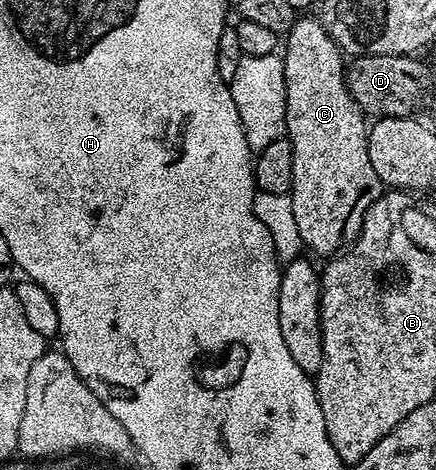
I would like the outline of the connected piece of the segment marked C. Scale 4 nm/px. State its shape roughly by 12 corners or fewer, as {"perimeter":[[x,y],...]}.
{"perimeter":[[317,17],[284,38],[292,212],[333,256],[384,192],[344,55]]}

